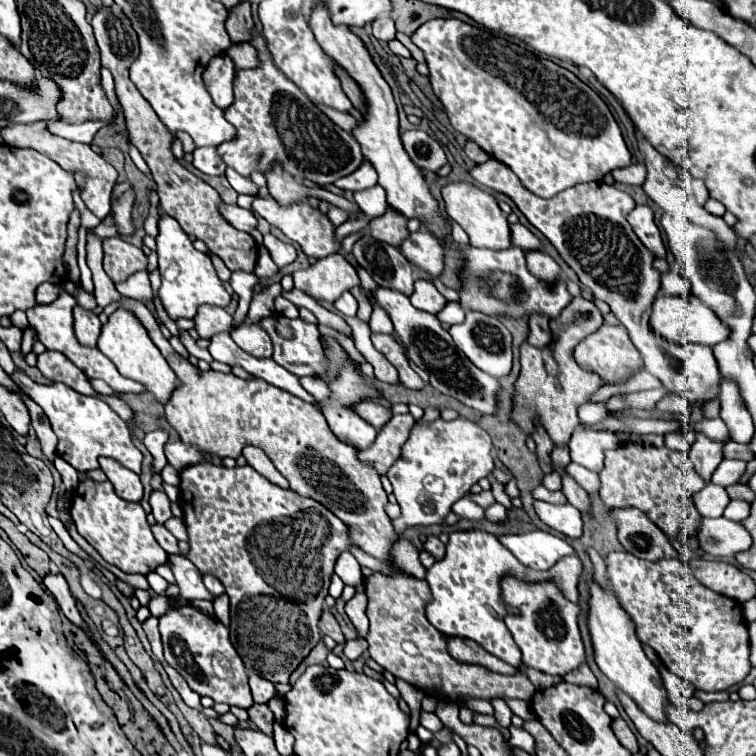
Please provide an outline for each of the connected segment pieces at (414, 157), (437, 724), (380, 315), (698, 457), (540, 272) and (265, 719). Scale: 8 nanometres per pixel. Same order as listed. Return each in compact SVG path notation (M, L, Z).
M408 130L400 138L402 138L402 144L404 144L404 150L408 152L410 160L418 168L436 172L440 166L446 164L444 150L426 132L422 132L422 130Z
M422 712L420 714L420 724L424 728L428 728L430 732L438 732L442 728L442 722L436 718L436 714L430 714L430 712Z
M374 304L372 318L370 318L370 328L372 328L372 332L384 332L384 334L392 334L394 332L390 316L384 310L380 310L380 306L376 306L376 304Z
M696 432L696 434L698 434L698 440L692 444L692 450L690 450L688 456L690 456L696 472L706 482L710 482L710 476L714 474L714 470L722 462L722 444L706 438L700 432Z
M546 252L526 254L526 268L536 280L546 286L552 286L560 274L560 266Z
M254 704L250 710L250 720L258 726L260 732L264 732L266 736L272 736L272 722L274 722L274 714L268 708L268 704Z

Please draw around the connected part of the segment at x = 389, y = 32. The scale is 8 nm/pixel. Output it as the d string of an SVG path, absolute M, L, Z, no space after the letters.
M390 16L378 18L376 22L372 22L372 34L374 34L376 40L382 40L382 42L390 42L390 40L394 40L394 36L396 36L394 20L392 20Z

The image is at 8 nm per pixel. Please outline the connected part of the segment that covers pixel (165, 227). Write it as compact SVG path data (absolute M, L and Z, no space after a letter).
M164 214L158 220L158 230L160 230L160 234L156 238L156 244L158 244L158 270L160 270L160 278L162 278L158 298L160 298L166 314L172 320L194 318L198 306L202 306L206 302L214 302L216 306L222 306L222 308L228 306L230 304L230 294L224 290L216 270L212 266L212 260L192 246L192 240L180 228L180 224L174 218Z

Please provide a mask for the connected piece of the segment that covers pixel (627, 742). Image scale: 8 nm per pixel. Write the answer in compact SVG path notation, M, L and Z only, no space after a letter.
M614 722L612 724L612 730L614 730L614 734L616 734L616 738L618 738L618 742L626 748L626 750L630 750L632 754L636 754L638 752L638 742L636 742L636 736L632 734L632 730L628 728L628 724L624 724L624 722Z

